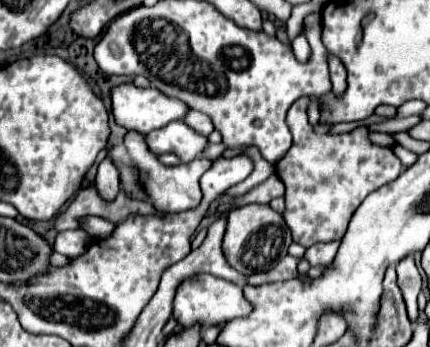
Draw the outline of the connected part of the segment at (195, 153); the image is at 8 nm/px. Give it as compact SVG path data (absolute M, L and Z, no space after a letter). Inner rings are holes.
M184 121L168 123L166 127L152 131L144 137L148 149L154 155L162 153L174 153L182 159L182 163L188 163L196 157L200 157L202 149L208 145L206 137L198 135L194 129L190 129Z

